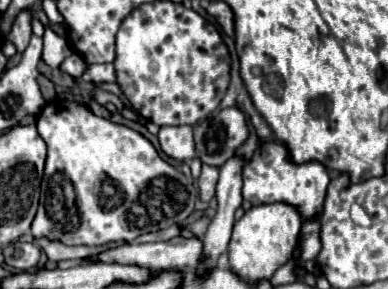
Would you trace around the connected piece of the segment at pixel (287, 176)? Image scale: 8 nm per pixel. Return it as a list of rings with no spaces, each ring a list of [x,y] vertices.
[[[276,138],[272,142],[260,142],[254,156],[244,166],[242,176],[244,176],[242,196],[246,200],[250,200],[254,206],[268,204],[268,202],[286,202],[286,204],[292,204],[300,210],[302,220],[316,218],[322,212],[322,202],[324,202],[326,188],[330,182],[328,170],[322,162],[312,160],[312,162],[296,164],[292,160],[286,144]]]

